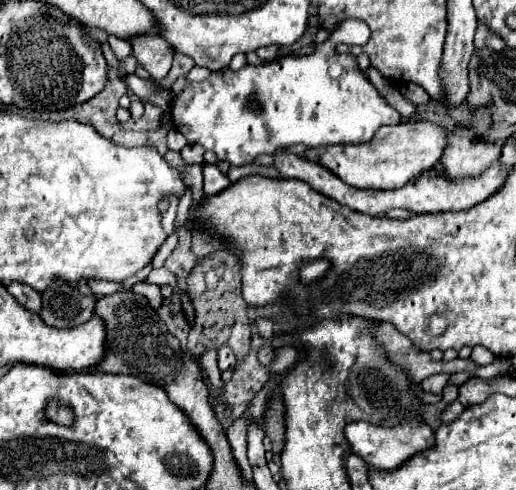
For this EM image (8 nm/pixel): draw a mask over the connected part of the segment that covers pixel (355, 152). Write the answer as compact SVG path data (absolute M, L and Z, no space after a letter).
M404 121L400 125L380 127L370 141L358 145L320 145L306 149L304 159L324 165L328 171L338 175L344 183L358 189L398 189L412 177L420 175L438 163L444 153L446 133L442 127L430 121Z

